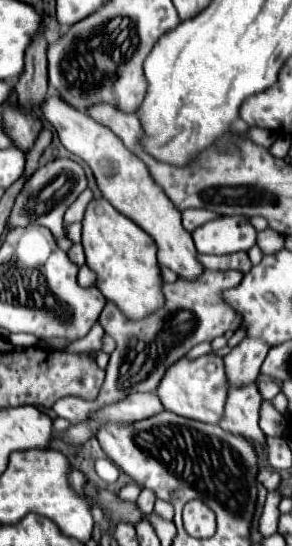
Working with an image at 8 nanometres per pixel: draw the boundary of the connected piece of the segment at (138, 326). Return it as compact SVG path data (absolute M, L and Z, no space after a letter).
M204 270L204 274L196 282L186 282L186 280L178 278L178 282L174 282L174 284L164 284L166 306L160 308L150 318L144 318L140 322L128 322L122 316L122 312L112 302L108 302L100 314L100 324L102 324L104 332L114 338L116 348L110 354L110 362L106 368L106 380L100 390L100 396L94 402L86 402L76 396L60 398L52 406L52 410L60 418L66 418L72 424L84 422L90 412L102 408L104 404L124 398L124 388L120 384L120 368L126 362L132 364L132 368L130 368L132 376L134 374L136 376L138 374L160 374L160 372L166 372L168 366L178 362L196 344L212 342L214 338L222 336L226 330L238 330L238 326L242 324L242 316L224 302L222 292L234 288L236 284L240 284L240 280L242 280L242 274L236 270L228 270L228 272Z

